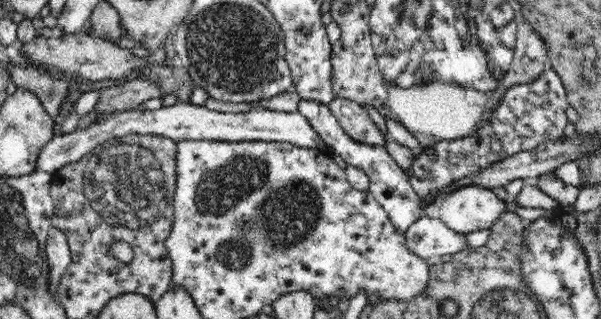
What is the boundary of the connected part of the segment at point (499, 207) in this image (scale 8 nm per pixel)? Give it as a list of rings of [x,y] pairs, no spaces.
[[[471,185],[460,187],[445,195],[438,206],[438,218],[447,224],[448,228],[465,235],[468,232],[490,228],[506,210],[506,201],[498,198],[492,189]]]

